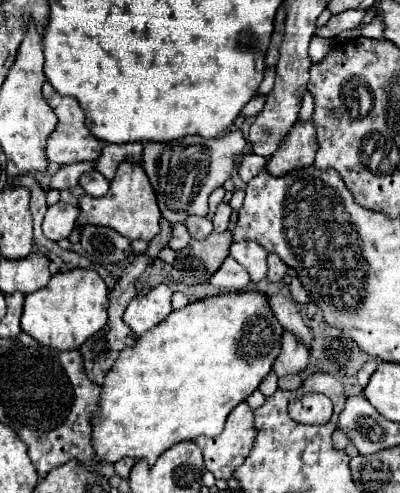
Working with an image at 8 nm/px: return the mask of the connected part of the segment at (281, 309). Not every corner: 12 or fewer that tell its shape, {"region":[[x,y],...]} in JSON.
{"region":[[270,296],[274,316],[298,342],[312,346],[312,330],[304,324],[296,302]]}

